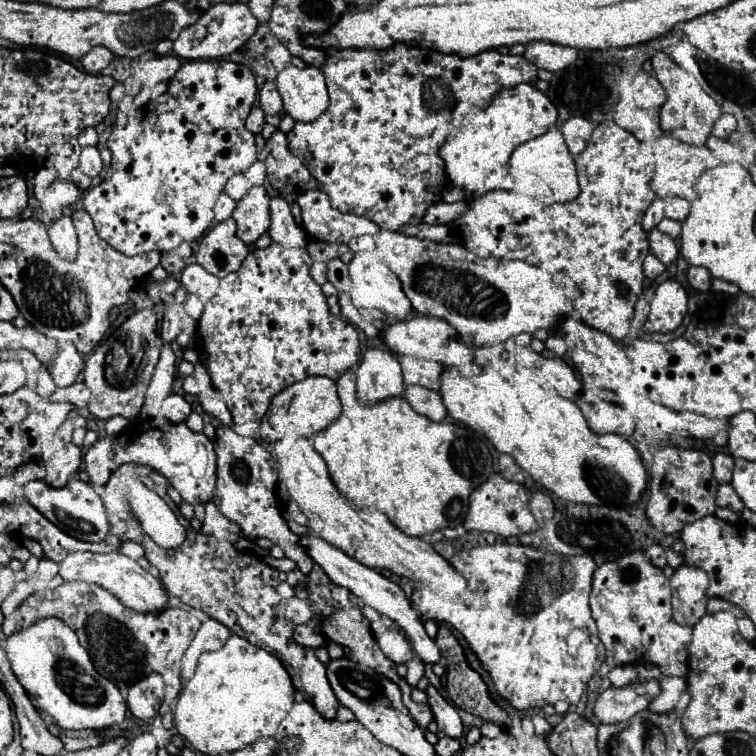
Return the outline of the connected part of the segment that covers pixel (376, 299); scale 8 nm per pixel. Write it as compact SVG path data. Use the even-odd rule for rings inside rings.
M365 252L355 254L349 262L349 276L351 276L351 294L361 308L379 308L391 318L405 318L411 312L411 304L401 290L401 282L397 276L379 260L377 254Z

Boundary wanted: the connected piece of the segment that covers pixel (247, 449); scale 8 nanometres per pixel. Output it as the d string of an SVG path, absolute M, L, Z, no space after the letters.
M221 426L215 438L215 454L217 454L217 496L221 500L219 508L223 516L231 522L237 522L245 536L249 538L269 538L273 544L285 550L285 556L297 562L299 570L309 576L313 570L313 560L299 544L299 536L293 534L287 522L281 516L277 504L275 486L277 486L277 464L267 448L263 448L253 438L243 438L233 432L233 428Z

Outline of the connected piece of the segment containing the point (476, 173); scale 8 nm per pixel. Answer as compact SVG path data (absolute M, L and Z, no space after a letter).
M517 84L501 90L493 102L469 118L463 128L449 138L439 156L445 160L445 174L451 184L465 188L473 196L481 196L489 190L513 190L513 178L509 176L509 158L513 150L545 134L557 120L557 110L551 100L533 84Z

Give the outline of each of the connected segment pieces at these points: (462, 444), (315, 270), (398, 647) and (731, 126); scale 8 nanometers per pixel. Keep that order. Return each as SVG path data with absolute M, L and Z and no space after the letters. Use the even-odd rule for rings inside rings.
M351 370L339 376L337 390L343 412L311 440L313 448L325 458L339 492L361 508L383 510L409 536L463 524L469 492L493 472L487 438L481 434L479 450L477 430L445 420L433 422L417 414L403 396L361 404Z
M313 262L311 276L317 284L325 284L327 282L327 264L325 262Z
M385 630L377 638L377 644L383 650L383 654L387 658L391 658L395 664L405 664L405 662L409 662L413 658L411 642L401 630Z
M723 114L719 120L717 120L717 124L713 126L713 136L717 136L717 138L727 138L731 132L735 132L735 118L731 116L731 114Z

